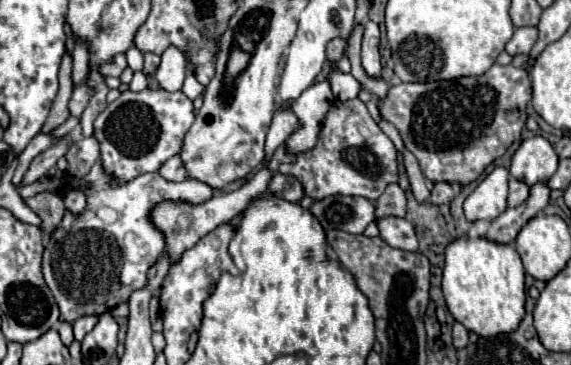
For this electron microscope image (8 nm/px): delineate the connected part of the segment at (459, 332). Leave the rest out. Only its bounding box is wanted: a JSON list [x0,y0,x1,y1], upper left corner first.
[452,323,468,349]

